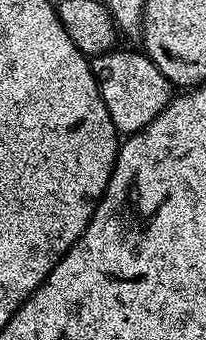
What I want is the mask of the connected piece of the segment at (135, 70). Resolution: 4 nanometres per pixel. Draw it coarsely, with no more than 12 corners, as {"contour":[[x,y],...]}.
{"contour":[[144,51],[91,63],[118,133],[143,130],[169,104],[169,79]]}

